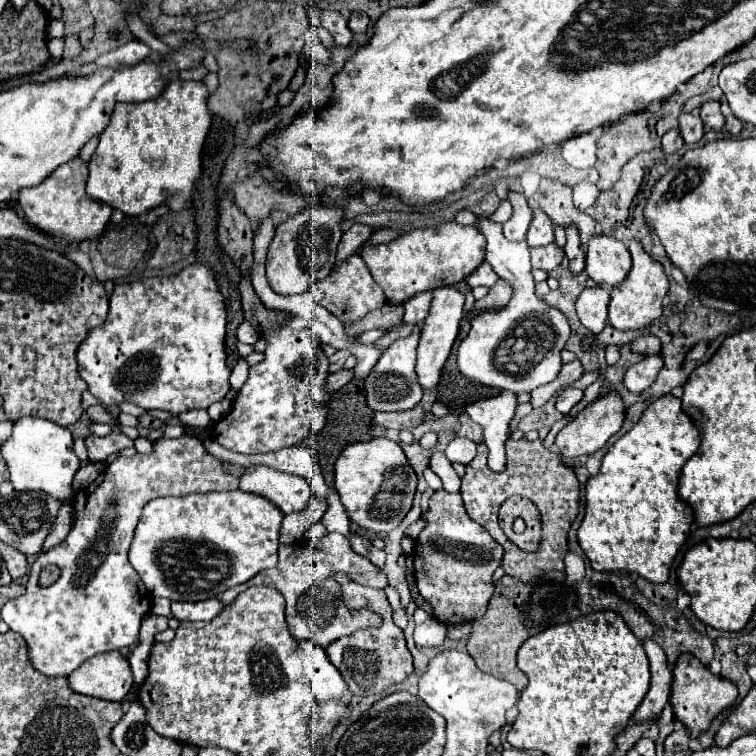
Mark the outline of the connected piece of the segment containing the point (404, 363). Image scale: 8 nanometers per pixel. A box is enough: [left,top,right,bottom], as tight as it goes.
[365,328,423,412]

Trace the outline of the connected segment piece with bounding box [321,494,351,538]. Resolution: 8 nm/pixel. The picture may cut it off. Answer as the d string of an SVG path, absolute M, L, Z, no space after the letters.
M331 494L329 496L329 510L321 518L321 522L327 528L327 532L339 532L345 538L349 538L349 534L351 534L351 524L345 518L345 510L343 510L337 494Z

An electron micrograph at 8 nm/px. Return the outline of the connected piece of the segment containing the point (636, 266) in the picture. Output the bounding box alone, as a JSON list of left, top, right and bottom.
[609,238,669,330]

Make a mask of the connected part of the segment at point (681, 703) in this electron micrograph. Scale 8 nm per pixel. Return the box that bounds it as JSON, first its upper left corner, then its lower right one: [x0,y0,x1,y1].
[671,654,737,730]

